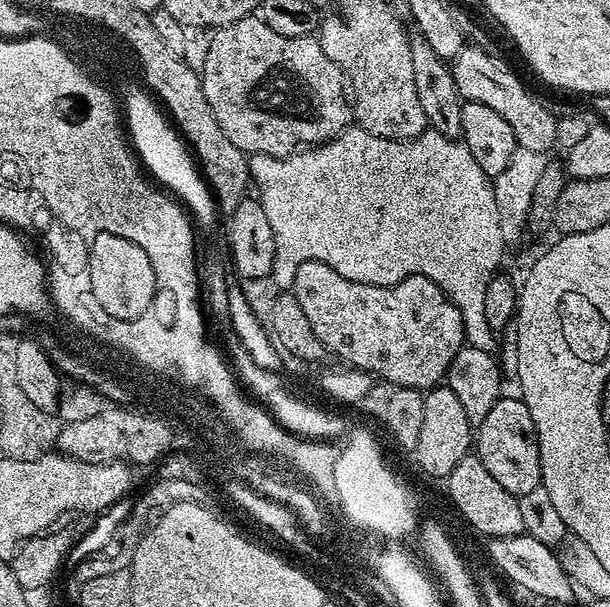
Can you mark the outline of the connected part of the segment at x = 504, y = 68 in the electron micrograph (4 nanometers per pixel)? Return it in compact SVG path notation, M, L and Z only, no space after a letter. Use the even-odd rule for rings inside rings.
M466 46L456 59L451 61L452 74L457 88L464 100L482 102L482 106L491 106L495 112L502 114L514 130L514 138L519 147L526 150L547 153L548 147L556 144L557 113L552 112L516 77L516 72L500 56L491 56L484 48Z

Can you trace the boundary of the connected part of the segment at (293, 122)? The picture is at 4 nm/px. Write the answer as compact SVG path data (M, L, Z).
M253 14L245 16L243 20L227 24L225 28L215 29L211 33L212 41L208 44L208 49L204 52L204 68L200 72L202 90L206 94L206 102L210 102L210 110L214 110L214 118L218 126L222 126L222 134L238 146L246 154L257 152L258 154L270 154L271 156L290 156L293 152L303 149L305 146L315 146L325 144L328 140L333 140L338 133L343 132L354 120L354 105L350 99L349 89L346 87L344 72L334 61L326 56L326 50L322 50L319 39L315 35L303 36L302 38L286 38L286 34L278 34L262 22L259 15Z

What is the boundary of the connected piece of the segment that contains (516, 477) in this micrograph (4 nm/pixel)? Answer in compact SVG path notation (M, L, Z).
M505 395L486 414L486 418L475 429L474 452L479 456L482 466L490 470L490 474L510 494L520 497L542 484L540 478L540 451L538 438L534 430L534 418L530 418L530 410L523 399L515 395Z

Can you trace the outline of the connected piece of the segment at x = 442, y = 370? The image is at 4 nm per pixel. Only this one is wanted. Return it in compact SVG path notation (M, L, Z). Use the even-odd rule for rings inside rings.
M307 260L306 262L302 262L302 266L298 266L290 291L295 296L298 306L302 306L302 314L306 314L306 319L310 322L310 330L314 330L314 334L323 342L325 349L331 355L333 352L334 355L341 356L344 359L341 361L345 365L358 368L361 372L375 374L377 377L380 375L382 379L389 380L389 385L397 388L419 388L421 390L427 390L437 387L447 377L448 367L452 359L460 353L460 349L465 347L466 344L464 338L464 319L458 310L458 306L454 304L452 299L436 283L425 276L407 276L402 282L391 284L390 286L359 284L353 280L342 278L342 274L338 274L333 268L322 263L321 260Z

